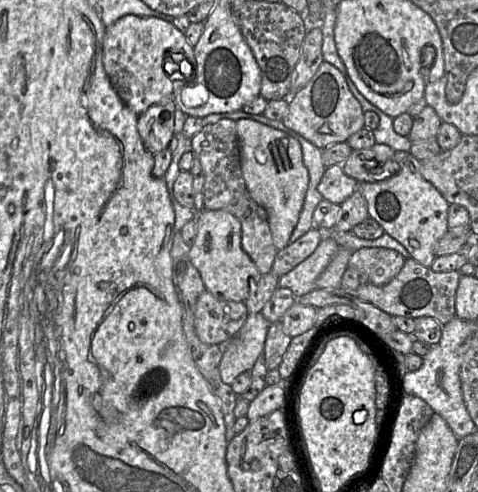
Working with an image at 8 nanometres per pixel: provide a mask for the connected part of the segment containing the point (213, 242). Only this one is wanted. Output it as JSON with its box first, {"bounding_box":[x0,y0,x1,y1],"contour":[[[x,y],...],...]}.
{"bounding_box":[189,210,261,302],"contour":[[[202,210],[196,214],[197,233],[189,251],[189,258],[199,271],[205,290],[218,299],[245,302],[254,281],[261,275],[258,268],[242,249],[241,223],[230,212]]]}

